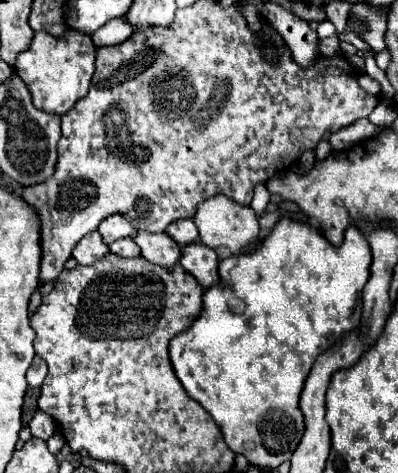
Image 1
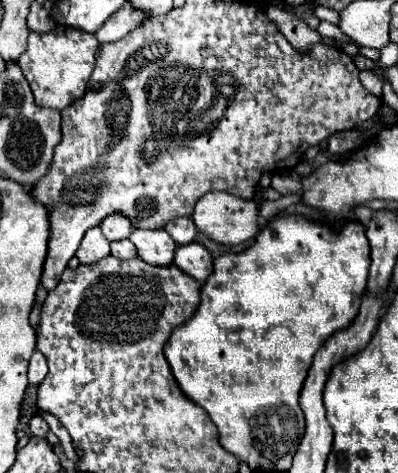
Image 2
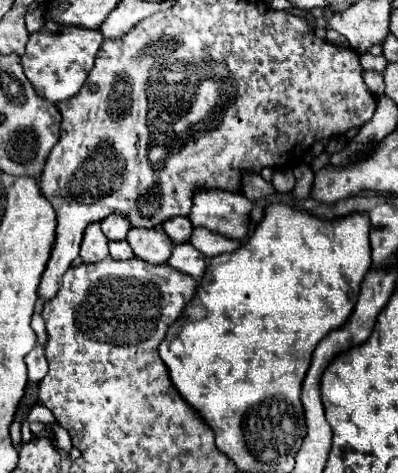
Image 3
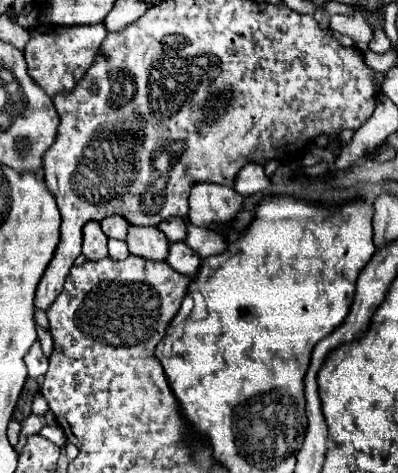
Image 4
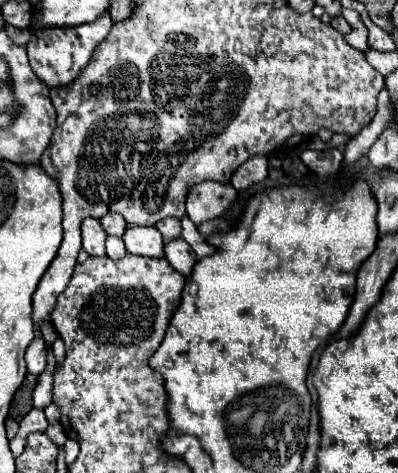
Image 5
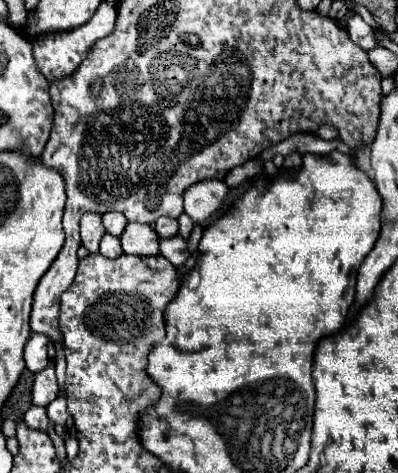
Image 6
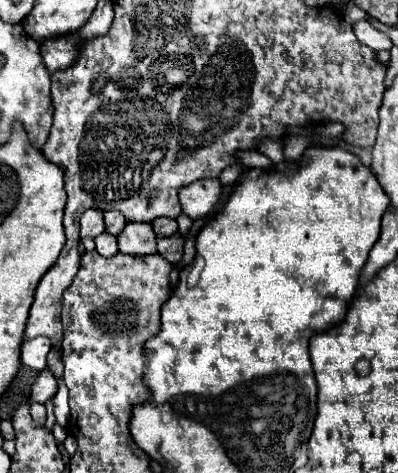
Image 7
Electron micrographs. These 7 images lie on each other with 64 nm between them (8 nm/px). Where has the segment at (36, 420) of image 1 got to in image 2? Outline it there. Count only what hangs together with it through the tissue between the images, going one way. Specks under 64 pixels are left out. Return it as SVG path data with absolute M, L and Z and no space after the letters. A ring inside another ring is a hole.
M38 414L30 420L30 426L28 426L28 428L30 428L30 432L32 432L34 436L40 436L40 438L46 438L46 434L48 434L48 430L50 430L48 424L46 424L46 420L44 420L42 416L38 416Z

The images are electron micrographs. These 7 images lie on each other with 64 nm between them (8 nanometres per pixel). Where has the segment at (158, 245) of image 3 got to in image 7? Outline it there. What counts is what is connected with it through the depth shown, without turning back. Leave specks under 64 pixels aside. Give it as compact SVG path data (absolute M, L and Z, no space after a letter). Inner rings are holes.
M128 222L124 232L118 234L118 248L122 254L154 254L156 252L156 234L150 224L132 224Z

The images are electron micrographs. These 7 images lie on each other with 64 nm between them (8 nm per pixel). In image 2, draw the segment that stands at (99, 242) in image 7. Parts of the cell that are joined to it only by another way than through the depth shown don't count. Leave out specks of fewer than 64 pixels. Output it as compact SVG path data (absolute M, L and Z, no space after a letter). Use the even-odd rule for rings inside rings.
M118 240L118 242L112 242L110 244L112 248L112 256L120 258L120 260L128 260L128 258L134 258L138 252L134 248L134 244L130 240Z

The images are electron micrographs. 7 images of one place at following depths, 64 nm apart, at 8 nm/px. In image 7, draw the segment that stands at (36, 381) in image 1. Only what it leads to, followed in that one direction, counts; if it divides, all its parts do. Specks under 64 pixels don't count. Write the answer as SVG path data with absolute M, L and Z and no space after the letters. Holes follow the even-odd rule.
M36 336L32 340L26 340L22 344L22 352L20 358L22 362L32 368L32 370L44 370L46 368L46 354L50 350L50 340L44 336Z

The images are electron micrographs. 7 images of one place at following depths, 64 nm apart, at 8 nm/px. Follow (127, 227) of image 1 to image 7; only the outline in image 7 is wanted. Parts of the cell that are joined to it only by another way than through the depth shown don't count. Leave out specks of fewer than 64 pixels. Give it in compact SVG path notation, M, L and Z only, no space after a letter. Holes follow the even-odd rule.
M106 212L104 222L106 222L106 232L114 234L114 236L118 236L122 232L122 228L126 226L126 218L120 216L120 212Z

